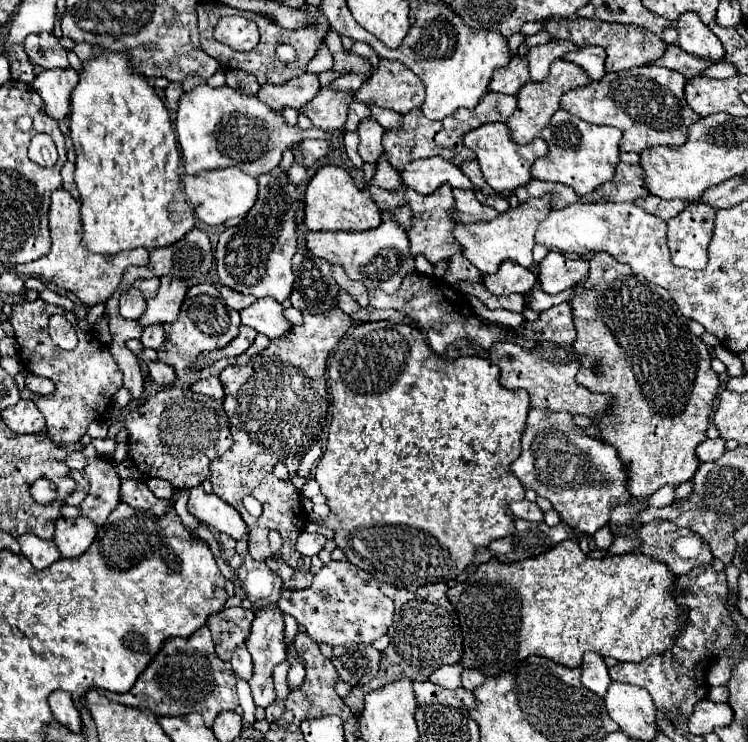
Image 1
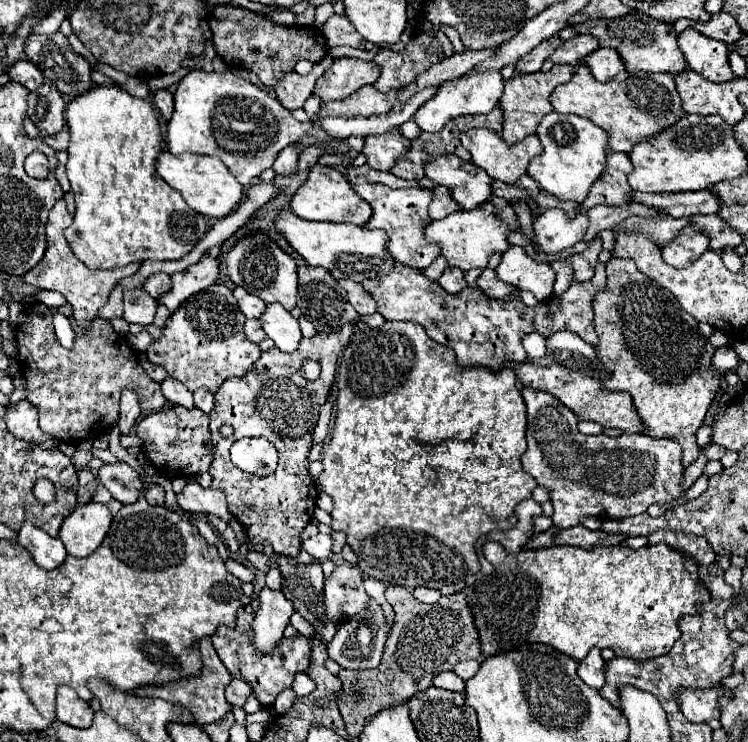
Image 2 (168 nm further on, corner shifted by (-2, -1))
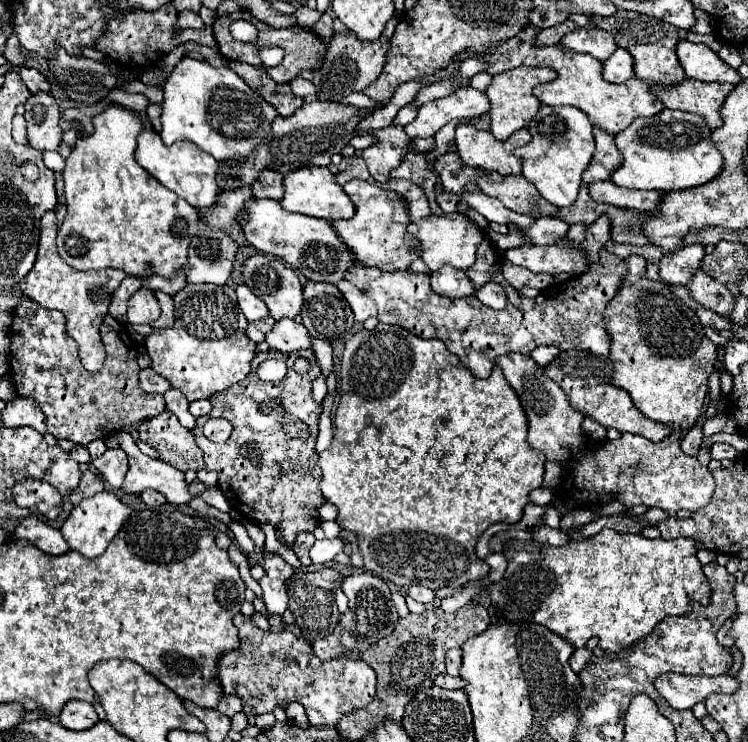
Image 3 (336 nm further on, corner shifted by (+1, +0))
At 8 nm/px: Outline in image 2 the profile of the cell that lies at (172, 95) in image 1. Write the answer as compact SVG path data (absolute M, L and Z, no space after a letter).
M168 89L156 91L156 93L154 93L154 103L156 103L156 107L160 109L162 117L164 117L166 121L170 121L172 111L174 111L174 97L172 97L172 93L170 93Z

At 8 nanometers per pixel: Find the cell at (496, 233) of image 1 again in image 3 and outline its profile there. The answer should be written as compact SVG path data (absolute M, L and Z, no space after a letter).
M431 214L427 218L421 218L419 222L411 222L407 226L407 232L419 240L421 260L427 264L431 272L439 270L445 264L467 270L475 262L477 246L483 240L483 230L463 214L443 214L443 216Z

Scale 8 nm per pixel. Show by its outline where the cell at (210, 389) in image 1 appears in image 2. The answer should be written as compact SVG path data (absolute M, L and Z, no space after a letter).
M206 389L194 391L194 407L202 409L204 413L210 413L214 407L214 393L206 391Z

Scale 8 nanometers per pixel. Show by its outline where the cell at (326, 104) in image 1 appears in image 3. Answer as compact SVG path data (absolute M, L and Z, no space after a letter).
M351 30L337 32L327 48L325 62L321 68L321 100L341 102L351 92L361 92L365 86L375 82L383 70L385 56L389 52L389 38L381 36L375 42L361 42Z

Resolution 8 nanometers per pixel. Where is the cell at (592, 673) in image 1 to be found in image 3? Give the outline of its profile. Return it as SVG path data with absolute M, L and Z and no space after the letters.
M591 638L585 646L581 646L581 648L575 648L575 652L573 652L573 656L571 656L571 660L569 660L569 664L571 664L571 668L575 670L575 672L579 672L579 670L583 670L583 666L589 662L589 658L591 658L591 654L593 654L593 648L597 646L597 638Z

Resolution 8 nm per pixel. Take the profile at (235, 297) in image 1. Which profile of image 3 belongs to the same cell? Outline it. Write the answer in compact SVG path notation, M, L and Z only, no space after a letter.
M245 284L237 286L237 300L239 300L239 306L241 306L241 310L249 322L269 316L269 310L263 304L263 300L259 300Z

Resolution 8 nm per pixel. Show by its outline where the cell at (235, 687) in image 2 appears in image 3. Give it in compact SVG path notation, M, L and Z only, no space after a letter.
M225 694L223 700L221 700L221 704L217 706L217 710L219 710L221 714L229 716L229 718L233 718L237 712L241 712L241 708L243 708L241 698L237 698L237 696L229 696L229 694Z

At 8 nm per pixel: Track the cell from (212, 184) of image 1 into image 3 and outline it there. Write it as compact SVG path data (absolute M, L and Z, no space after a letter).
M143 130L137 138L137 150L135 160L139 166L143 166L155 180L159 180L163 186L185 198L195 208L211 206L219 194L219 186L215 182L215 170L217 160L207 154L205 150L199 150L193 142L175 142L167 146L157 132Z

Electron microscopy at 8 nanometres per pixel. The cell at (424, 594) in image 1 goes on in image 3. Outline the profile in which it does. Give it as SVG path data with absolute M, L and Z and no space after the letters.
M411 586L409 588L409 596L421 604L431 604L435 600L435 592L431 592L425 586Z

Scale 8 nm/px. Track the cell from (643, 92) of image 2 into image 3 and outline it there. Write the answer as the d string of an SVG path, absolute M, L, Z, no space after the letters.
M527 26L515 38L509 38L507 42L499 42L499 46L495 46L491 50L483 50L483 54L491 54L491 66L487 66L485 72L501 74L505 70L520 66L553 68L557 72L557 78L549 84L539 84L533 90L533 94L539 98L539 102L549 104L549 106L575 106L587 114L591 124L601 126L611 134L625 130L637 116L653 116L663 110L663 102L659 102L649 92L647 82L637 80L637 78L627 80L623 84L605 82L603 76L599 74L601 62L597 58L591 58L589 54L583 54L583 52L567 50L561 44L547 46L547 48L537 46L535 44L537 32L539 32L537 28Z

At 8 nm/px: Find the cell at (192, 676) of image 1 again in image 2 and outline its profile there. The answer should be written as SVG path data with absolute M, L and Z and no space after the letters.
M204 637L200 641L198 649L200 649L200 655L202 655L202 671L198 675L182 677L182 679L176 679L176 681L170 681L170 683L164 683L164 685L142 685L142 687L136 687L130 693L136 695L136 697L160 697L160 699L178 703L192 713L192 717L198 725L216 723L216 721L224 719L224 715L228 711L232 711L230 703L226 703L226 697L224 697L224 689L230 683L232 675L230 675L230 671L226 671L226 667L222 667L222 663L220 663L214 647L212 647L210 637Z

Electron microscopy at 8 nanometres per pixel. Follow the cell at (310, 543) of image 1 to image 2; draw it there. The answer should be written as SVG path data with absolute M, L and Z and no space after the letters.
M316 535L304 541L304 551L310 553L316 561L324 561L332 555L332 537L330 535Z

